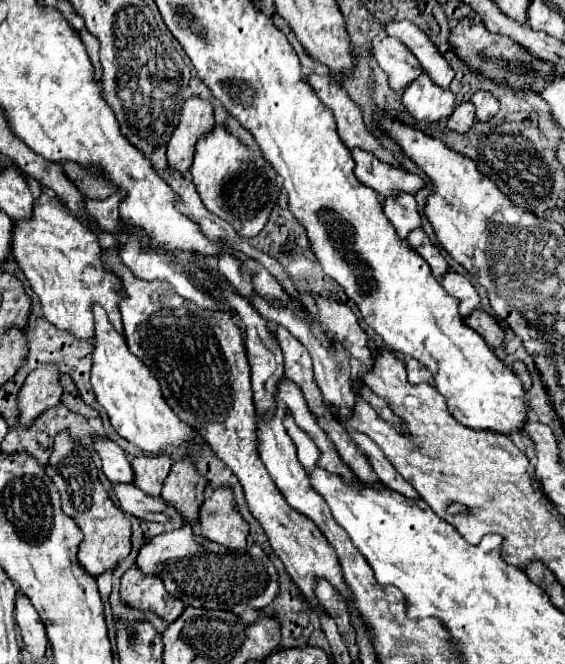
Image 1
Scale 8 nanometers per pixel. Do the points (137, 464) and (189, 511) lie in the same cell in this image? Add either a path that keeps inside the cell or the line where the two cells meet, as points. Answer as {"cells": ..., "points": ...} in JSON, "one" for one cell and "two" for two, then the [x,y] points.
{"cells":"two","points":[[161,496],[164,481],[168,478],[173,463]]}

